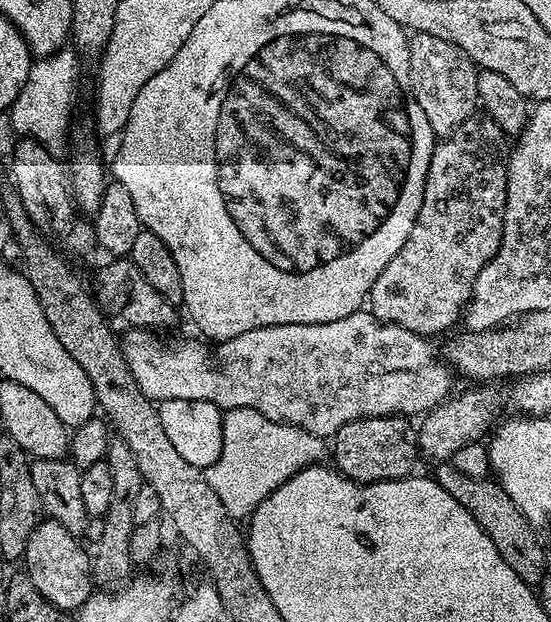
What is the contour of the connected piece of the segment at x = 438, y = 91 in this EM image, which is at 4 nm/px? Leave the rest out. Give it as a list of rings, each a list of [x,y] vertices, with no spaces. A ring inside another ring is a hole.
[[[415,33],[409,39],[409,81],[411,92],[429,121],[436,137],[451,135],[461,125],[461,121],[470,119],[479,107],[477,77],[479,71],[466,53],[457,45],[444,41],[442,37],[429,37],[429,33]]]

